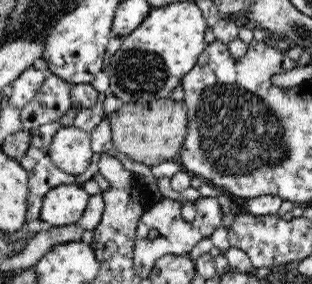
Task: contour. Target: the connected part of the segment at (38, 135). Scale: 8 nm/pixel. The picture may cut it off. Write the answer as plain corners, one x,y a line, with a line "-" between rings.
54,121
27,131
30,147
26,148
19,163
28,173
27,216
33,225
40,219
42,200
50,188
76,182
76,175
60,170
49,155
50,144
60,127
60,121

